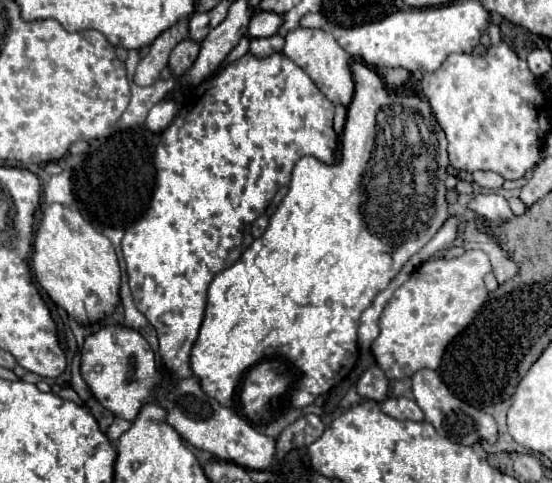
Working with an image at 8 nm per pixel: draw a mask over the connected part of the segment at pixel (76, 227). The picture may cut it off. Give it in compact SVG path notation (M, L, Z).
M53 203L43 209L33 239L31 265L47 295L81 325L99 321L105 311L113 311L119 301L121 273L111 241L83 219L79 211L61 203Z

